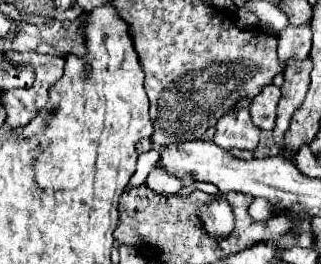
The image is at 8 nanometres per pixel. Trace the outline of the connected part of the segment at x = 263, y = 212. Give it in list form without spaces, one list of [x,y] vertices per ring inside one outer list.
[[[254,198],[249,213],[254,221],[266,221],[272,215],[272,204],[264,198]]]

